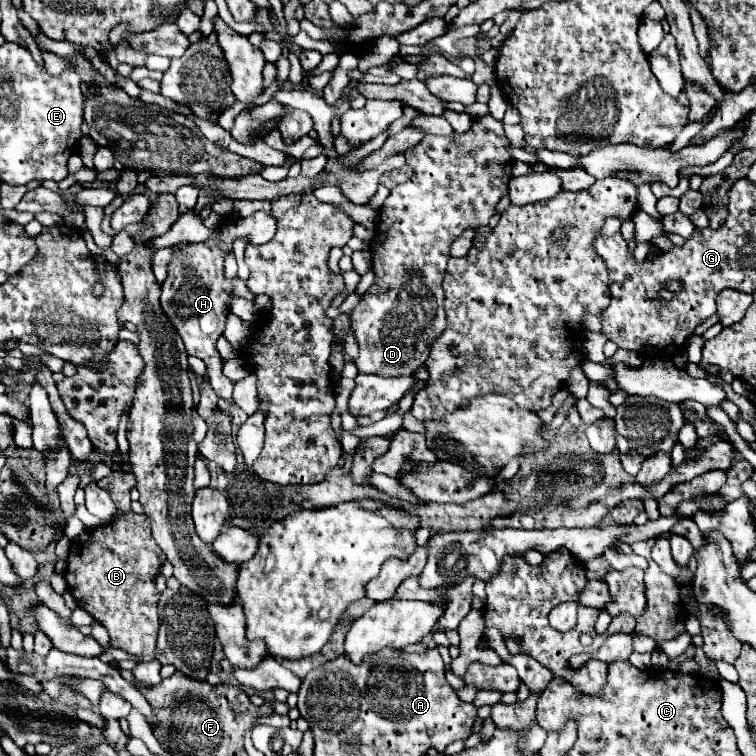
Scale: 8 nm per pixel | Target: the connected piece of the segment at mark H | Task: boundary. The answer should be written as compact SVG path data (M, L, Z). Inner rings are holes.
M254 212L246 218L228 218L214 230L214 234L206 242L178 246L180 254L174 256L172 260L180 260L180 262L170 266L166 282L160 284L162 312L166 314L166 318L170 318L170 324L182 336L186 352L206 362L206 368L210 372L208 374L210 386L220 398L226 398L228 402L232 402L234 382L222 374L222 358L216 350L216 340L224 332L226 314L230 310L228 294L236 294L248 300L254 300L254 294L250 294L250 290L242 280L224 278L224 256L232 250L232 242L240 236L246 236L252 244L264 244L274 236L274 232L276 232L276 218L268 216L266 212ZM192 274L194 274L194 282L192 282Z

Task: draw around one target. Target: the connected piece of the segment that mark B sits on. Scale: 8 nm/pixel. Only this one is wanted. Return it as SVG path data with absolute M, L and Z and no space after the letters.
M112 472L110 476L98 480L98 486L110 492L116 508L128 512L128 518L86 530L72 540L66 582L80 608L84 608L108 630L112 648L120 648L140 662L148 662L154 660L158 634L156 606L160 592L154 586L154 578L158 576L166 556L158 550L158 544L152 538L150 520L130 510L130 490L134 484L136 480L130 472Z

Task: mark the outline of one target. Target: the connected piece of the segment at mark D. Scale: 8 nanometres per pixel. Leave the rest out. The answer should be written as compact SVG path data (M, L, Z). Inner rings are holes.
M490 114L474 118L468 132L452 136L424 136L422 142L408 148L404 158L414 168L414 176L390 190L390 196L380 208L380 220L376 234L370 242L372 270L376 274L374 284L362 296L360 304L352 310L352 332L358 342L360 356L354 360L360 374L378 374L386 378L414 376L416 370L426 362L430 342L434 342L446 328L444 314L444 290L442 278L446 274L446 262L450 258L452 242L462 236L466 228L486 226L494 214L494 206L508 192L506 184L512 178L512 154L508 152L508 138L504 124Z

